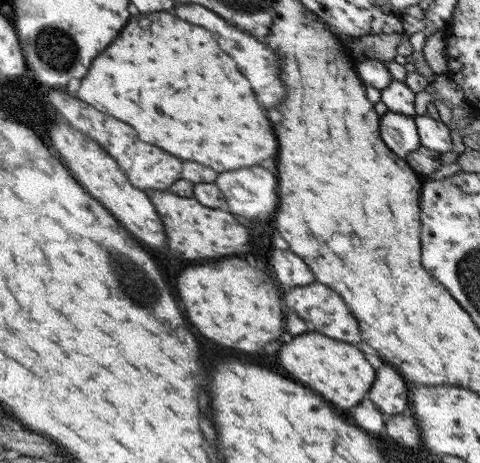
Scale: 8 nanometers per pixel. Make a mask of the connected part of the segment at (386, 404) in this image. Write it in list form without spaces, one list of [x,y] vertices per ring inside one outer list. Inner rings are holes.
[[[379,366],[375,370],[375,380],[367,392],[367,398],[382,414],[397,414],[407,408],[407,388],[391,366]]]

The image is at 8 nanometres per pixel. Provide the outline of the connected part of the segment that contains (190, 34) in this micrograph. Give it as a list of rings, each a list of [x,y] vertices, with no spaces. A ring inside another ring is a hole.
[[[165,12],[131,16],[121,34],[93,58],[75,96],[99,112],[129,124],[143,142],[153,144],[181,160],[205,164],[215,172],[257,166],[261,160],[271,158],[277,150],[271,126],[263,110],[257,106],[249,90],[249,82],[233,66],[233,60],[219,50],[217,42],[205,28],[191,26]],[[139,18],[147,18],[149,28],[143,30],[137,22]]]

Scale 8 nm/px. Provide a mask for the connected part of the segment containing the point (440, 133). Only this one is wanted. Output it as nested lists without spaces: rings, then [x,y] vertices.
[[[415,115],[413,119],[421,145],[441,154],[451,150],[449,129],[440,120],[427,115]]]

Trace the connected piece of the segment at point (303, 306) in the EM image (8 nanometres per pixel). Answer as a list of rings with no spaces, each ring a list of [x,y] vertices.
[[[314,280],[311,284],[305,286],[289,288],[283,294],[283,300],[285,300],[285,306],[291,308],[301,320],[309,322],[315,332],[321,332],[321,334],[325,334],[333,340],[341,340],[341,342],[349,342],[349,344],[361,342],[355,318],[351,316],[351,312],[347,310],[347,305],[339,294],[328,286]]]

